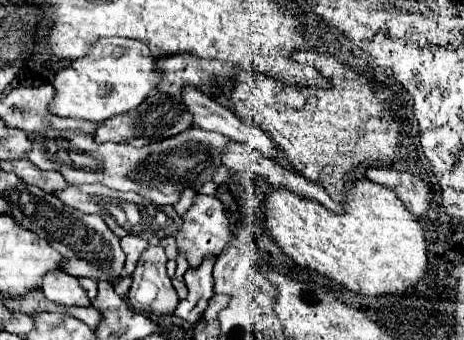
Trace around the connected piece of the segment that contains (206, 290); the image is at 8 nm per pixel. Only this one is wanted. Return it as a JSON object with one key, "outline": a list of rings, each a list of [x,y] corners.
{"outline":[[[209,256],[207,260],[201,262],[201,266],[189,268],[185,272],[185,284],[189,288],[189,296],[185,300],[179,300],[175,314],[191,324],[195,324],[201,318],[211,296],[215,294],[213,292],[213,276],[211,276],[213,262],[215,262],[215,258]]]}

